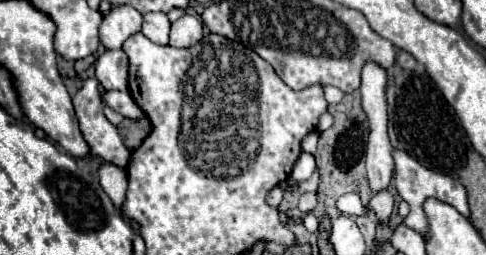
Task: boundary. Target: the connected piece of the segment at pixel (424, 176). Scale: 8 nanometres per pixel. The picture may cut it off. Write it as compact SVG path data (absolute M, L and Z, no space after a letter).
M399 148L393 150L393 160L395 160L395 186L397 186L397 192L399 196L409 204L411 212L407 214L405 218L405 224L413 230L417 230L419 234L425 234L427 232L427 218L425 218L425 212L423 212L423 200L429 198L429 196L435 196L443 202L449 202L451 206L455 206L463 216L469 216L469 208L467 208L467 196L465 196L465 188L461 186L461 182L453 180L451 176L445 176L445 174L439 174L435 170L429 170L425 168L423 164L419 164L413 156L409 156L407 152L401 152Z

